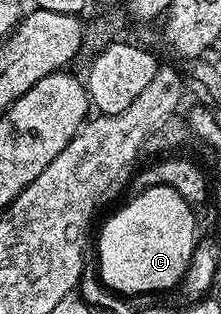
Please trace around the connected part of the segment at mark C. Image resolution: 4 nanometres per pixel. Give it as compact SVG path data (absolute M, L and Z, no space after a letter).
M149 187L129 201L96 235L101 280L122 297L177 288L185 277L196 242L195 208L176 189L167 187Z

